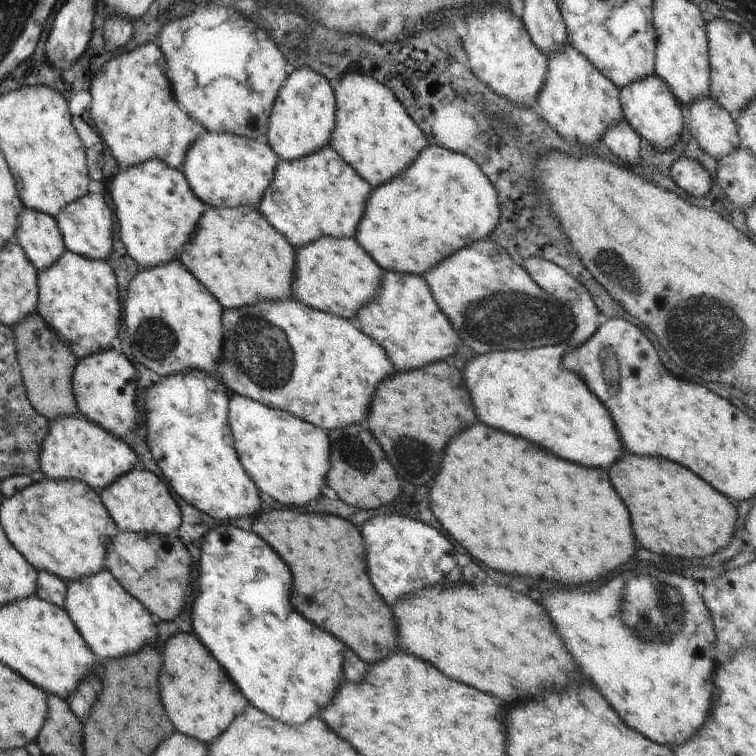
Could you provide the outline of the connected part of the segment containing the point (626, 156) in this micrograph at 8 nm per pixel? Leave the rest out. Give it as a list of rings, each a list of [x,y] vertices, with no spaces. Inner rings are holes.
[[[622,120],[614,126],[610,126],[604,132],[602,140],[610,152],[616,154],[620,160],[624,160],[628,164],[640,162],[641,136],[630,126],[628,121]]]

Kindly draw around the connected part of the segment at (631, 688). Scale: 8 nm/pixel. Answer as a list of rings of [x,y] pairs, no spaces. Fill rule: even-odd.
[[[641,561],[637,568],[614,576],[610,582],[600,586],[596,592],[556,592],[548,600],[544,600],[544,608],[548,610],[558,634],[566,642],[570,654],[582,668],[582,674],[594,682],[594,686],[604,694],[610,706],[618,712],[618,716],[642,736],[670,746],[686,742],[705,723],[711,710],[714,690],[714,674],[718,668],[716,661],[716,633],[712,616],[702,595],[696,589],[694,580],[682,578],[678,574],[666,574],[657,569],[650,561]],[[624,622],[638,632],[642,632],[642,640],[632,634]]]

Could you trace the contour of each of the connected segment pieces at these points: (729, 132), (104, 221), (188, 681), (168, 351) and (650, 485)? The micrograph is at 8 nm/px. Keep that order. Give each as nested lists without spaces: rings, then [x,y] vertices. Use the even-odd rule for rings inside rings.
[[[709,96],[692,102],[688,114],[688,128],[706,154],[718,159],[741,146],[734,116]]]
[[[89,192],[88,195],[67,204],[54,218],[69,251],[89,259],[106,261],[112,254],[113,247],[112,213],[102,195]]]
[[[178,633],[169,638],[164,648],[158,684],[161,702],[176,731],[210,746],[210,742],[226,730],[232,719],[244,712],[249,700],[242,696],[228,676],[196,634]]]
[[[180,260],[170,261],[166,265],[143,268],[133,276],[122,301],[122,337],[130,343],[131,359],[154,370],[162,379],[196,369],[222,382],[221,376],[217,373],[217,365],[221,360],[223,312],[223,306],[216,297],[183,266]]]
[[[626,454],[610,468],[610,482],[632,516],[634,536],[650,552],[700,558],[726,548],[735,536],[735,504],[677,462]]]

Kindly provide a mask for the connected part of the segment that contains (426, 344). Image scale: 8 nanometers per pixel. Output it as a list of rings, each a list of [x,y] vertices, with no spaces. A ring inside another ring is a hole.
[[[383,270],[380,292],[371,303],[364,305],[364,308],[359,310],[355,323],[365,335],[368,335],[385,350],[398,372],[414,371],[429,364],[444,361],[446,358],[454,356],[456,348],[462,346],[458,333],[453,329],[448,317],[440,310],[422,275]]]

